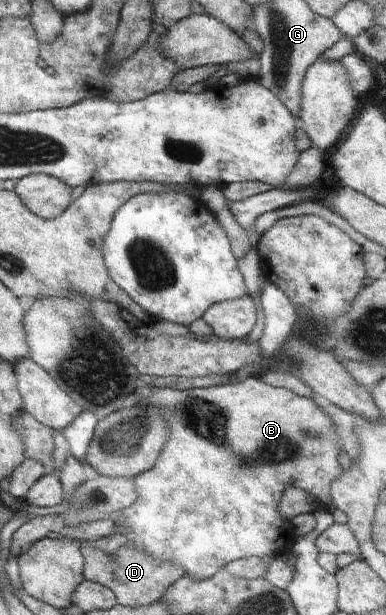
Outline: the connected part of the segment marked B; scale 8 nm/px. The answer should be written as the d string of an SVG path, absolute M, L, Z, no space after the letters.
M254 375L241 383L189 391L155 387L151 395L139 399L138 405L159 405L171 431L157 465L133 478L137 499L131 507L122 509L121 517L114 523L123 525L128 543L135 549L145 551L157 561L179 565L191 581L209 579L232 561L291 551L296 531L291 521L279 515L279 501L287 485L311 493L318 505L333 503L331 481L343 473L336 456L341 441L333 421L313 399L299 397L289 389L271 387Z

